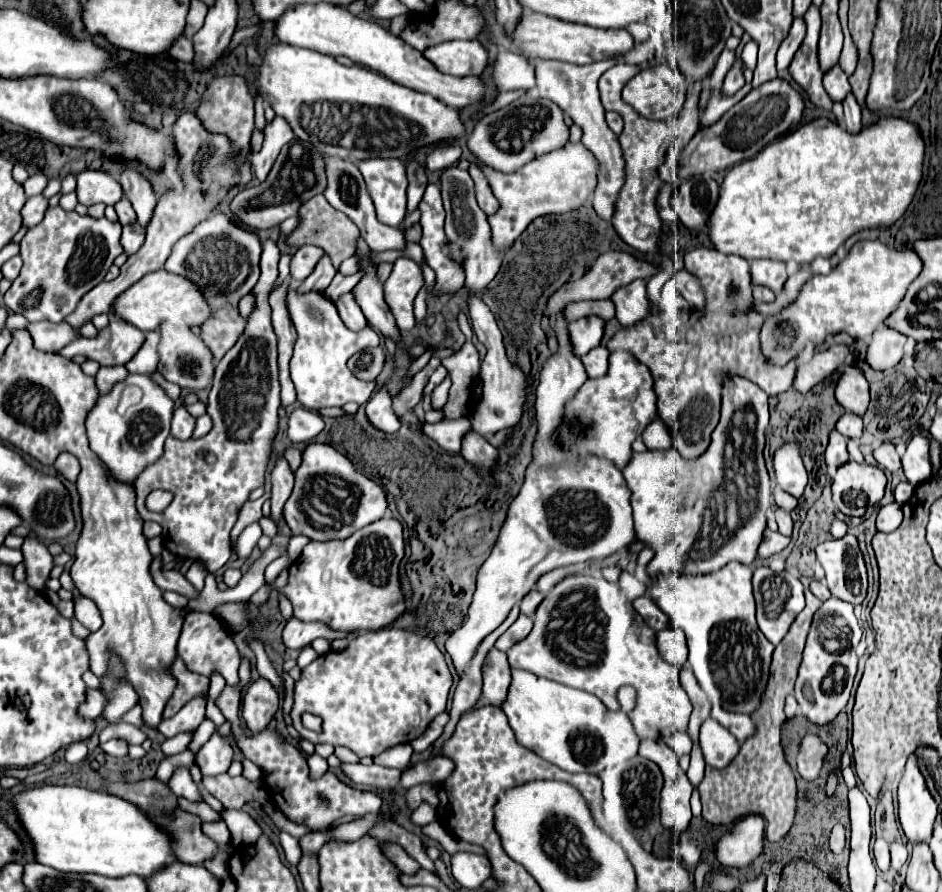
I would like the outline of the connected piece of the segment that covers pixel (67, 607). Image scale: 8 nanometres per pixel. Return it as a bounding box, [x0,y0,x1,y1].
[43,590,75,618]

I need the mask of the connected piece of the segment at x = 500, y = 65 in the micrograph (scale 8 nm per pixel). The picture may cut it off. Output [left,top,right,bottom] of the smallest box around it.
[493,50,535,90]

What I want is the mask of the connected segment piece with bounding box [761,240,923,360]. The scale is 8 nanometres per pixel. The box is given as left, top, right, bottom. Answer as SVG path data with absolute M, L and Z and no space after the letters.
M879 240L857 242L831 274L817 274L801 288L797 302L779 314L783 320L779 320L779 316L765 318L761 328L763 354L771 360L781 360L781 352L789 352L791 358L807 340L817 346L827 334L837 332L847 332L857 340L867 338L885 322L887 314L899 306L911 282L921 274L921 266L923 260L915 250L889 250Z

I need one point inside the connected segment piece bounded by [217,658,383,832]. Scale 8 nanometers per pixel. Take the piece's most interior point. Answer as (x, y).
(316, 803)

